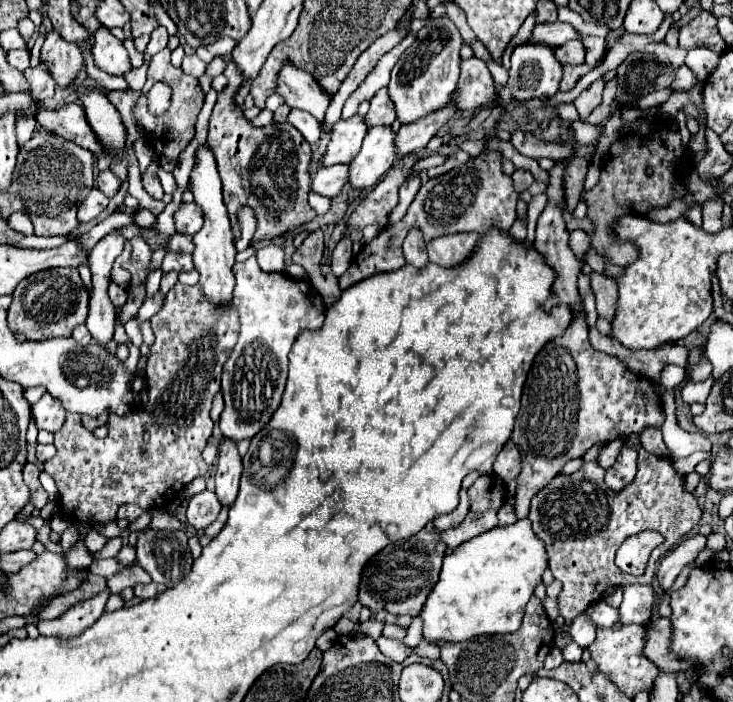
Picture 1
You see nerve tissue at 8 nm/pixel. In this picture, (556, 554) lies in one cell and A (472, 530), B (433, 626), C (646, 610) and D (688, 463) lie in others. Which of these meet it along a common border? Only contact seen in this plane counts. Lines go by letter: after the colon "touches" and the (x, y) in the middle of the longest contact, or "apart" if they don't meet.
A: apart
B: touches (540, 539)
C: touches (635, 583)
D: touches (676, 470)

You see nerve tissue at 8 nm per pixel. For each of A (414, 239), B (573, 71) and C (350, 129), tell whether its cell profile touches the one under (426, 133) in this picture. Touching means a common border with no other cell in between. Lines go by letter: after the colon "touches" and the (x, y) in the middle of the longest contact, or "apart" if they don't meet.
A: apart
B: apart
C: apart

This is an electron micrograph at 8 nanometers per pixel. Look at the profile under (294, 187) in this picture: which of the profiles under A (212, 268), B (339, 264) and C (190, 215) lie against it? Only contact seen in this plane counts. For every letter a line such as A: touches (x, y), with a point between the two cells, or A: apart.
A: touches (222, 190)
B: apart
C: apart

